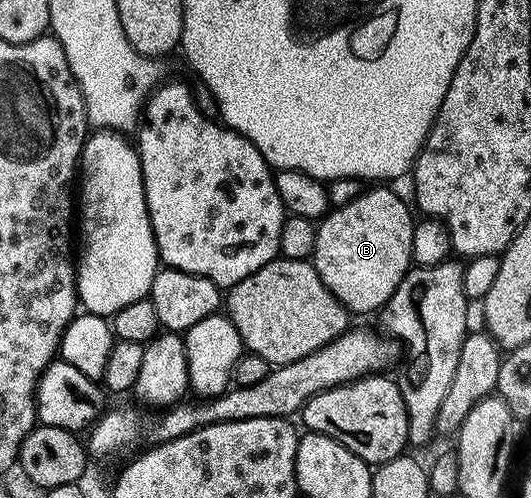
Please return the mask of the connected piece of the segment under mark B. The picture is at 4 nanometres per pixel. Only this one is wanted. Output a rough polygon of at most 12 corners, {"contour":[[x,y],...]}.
{"contour":[[366,187],[317,224],[312,266],[353,314],[413,264],[415,216]]}

